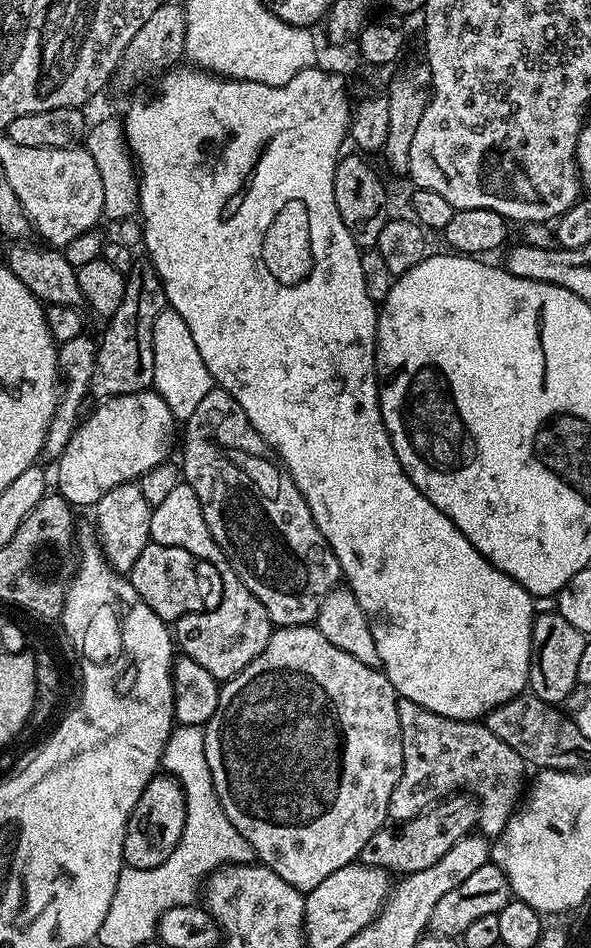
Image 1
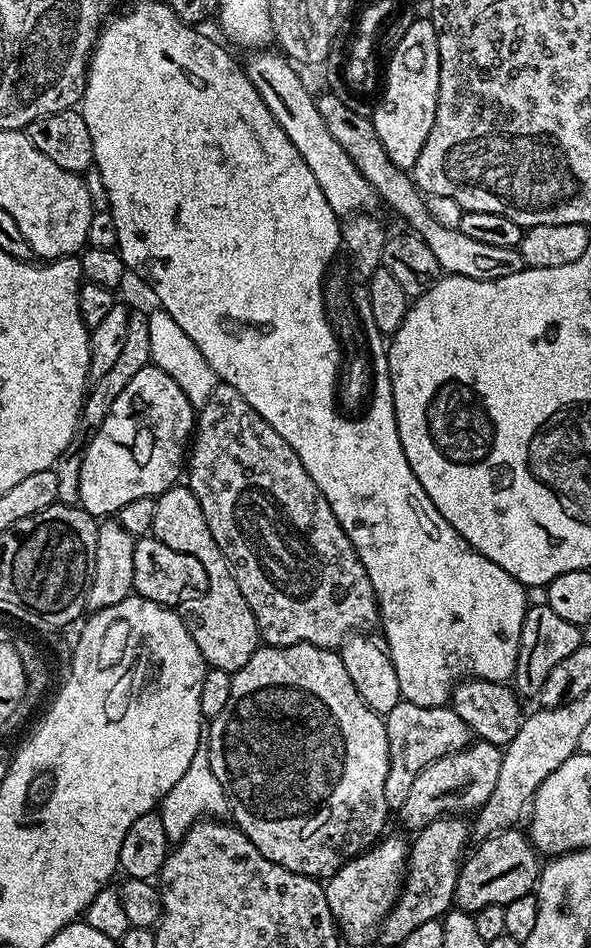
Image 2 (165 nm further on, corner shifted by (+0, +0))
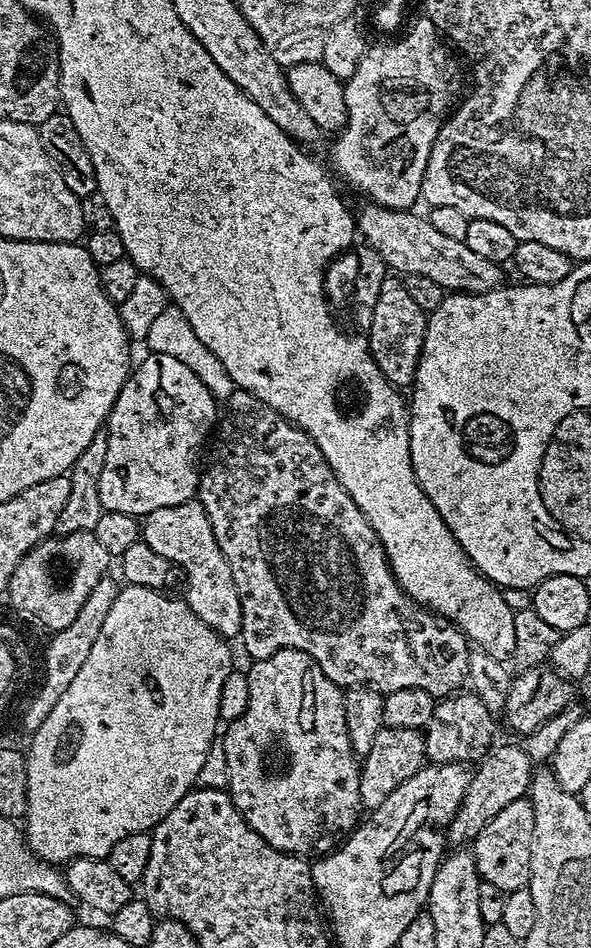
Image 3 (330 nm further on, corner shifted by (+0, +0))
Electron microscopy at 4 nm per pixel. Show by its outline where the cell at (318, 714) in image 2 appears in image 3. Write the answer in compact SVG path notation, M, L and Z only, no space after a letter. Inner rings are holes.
M280 648L270 658L255 661L247 669L250 682L250 702L246 702L246 710L237 720L231 721L228 728L223 729L222 743L226 750L226 766L228 767L228 786L236 809L242 818L257 832L270 846L279 852L291 852L301 858L319 858L335 849L345 839L347 833L356 827L361 819L362 805L360 803L360 765L355 750L350 742L350 734L346 730L346 714L344 713L344 692L310 658L310 654L299 652L293 648Z

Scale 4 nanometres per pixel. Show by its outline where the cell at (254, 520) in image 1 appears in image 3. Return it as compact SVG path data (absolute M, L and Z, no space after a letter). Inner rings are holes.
M232 392L223 405L218 416L218 427L214 432L216 449L212 452L212 465L205 467L200 473L198 499L210 518L210 526L214 530L214 538L228 560L234 578L234 586L242 602L242 626L240 627L239 643L244 643L244 652L249 661L255 662L262 658L270 658L280 648L293 648L299 652L310 654L310 658L341 690L357 686L371 686L381 694L387 694L403 688L426 690L433 698L451 696L465 687L468 679L469 641L455 624L442 616L428 611L421 604L416 604L401 590L399 582L394 578L392 568L384 557L382 546L374 526L366 522L362 510L350 498L350 494L336 481L334 470L326 462L322 450L298 426L291 424L287 418L280 416L266 402L262 402L254 394Z

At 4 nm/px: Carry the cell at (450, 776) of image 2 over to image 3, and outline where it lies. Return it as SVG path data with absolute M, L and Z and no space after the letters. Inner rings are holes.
M461 690L443 697L431 709L428 726L423 729L425 757L433 764L465 766L483 760L494 744L492 735L496 732L496 724L492 720L495 720L494 714L486 706L486 702L482 702L482 698L478 698L471 690Z

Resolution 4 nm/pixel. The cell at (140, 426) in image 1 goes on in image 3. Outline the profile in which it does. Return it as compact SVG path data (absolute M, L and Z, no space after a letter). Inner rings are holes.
M148 352L145 357L137 368L135 365L131 369L108 415L106 462L98 482L105 512L130 514L137 518L162 510L162 506L178 506L197 495L202 471L200 455L218 424L218 401L187 366L178 362L178 358L170 358L170 354Z

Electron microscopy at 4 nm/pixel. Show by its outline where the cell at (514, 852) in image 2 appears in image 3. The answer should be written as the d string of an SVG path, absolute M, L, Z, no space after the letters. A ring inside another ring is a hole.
M515 800L510 802L510 806L494 814L494 818L490 818L486 826L482 826L470 848L476 858L476 869L481 880L498 886L498 890L506 894L519 888L527 888L530 880L530 846L533 838L534 810L531 800Z

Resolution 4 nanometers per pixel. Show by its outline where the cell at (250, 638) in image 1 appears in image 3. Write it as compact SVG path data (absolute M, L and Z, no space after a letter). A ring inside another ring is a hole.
M193 498L178 506L162 506L162 510L154 510L149 516L143 517L142 540L150 546L150 550L154 550L154 554L162 554L169 565L176 567L177 564L184 571L188 579L186 603L189 610L218 635L239 637L242 626L240 595L234 586L228 560L214 538L210 518L199 499Z

